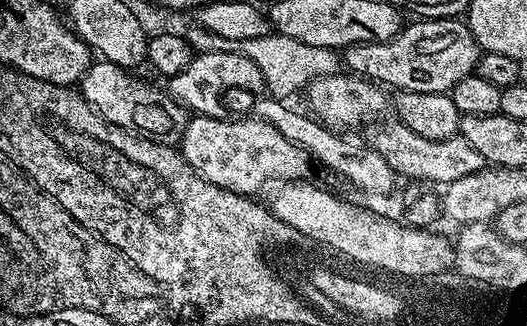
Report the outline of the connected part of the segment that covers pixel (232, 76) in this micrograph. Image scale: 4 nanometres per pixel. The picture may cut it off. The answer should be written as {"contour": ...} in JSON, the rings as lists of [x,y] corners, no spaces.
{"contour":[[[235,48],[208,51],[191,56],[188,67],[180,71],[180,75],[169,78],[168,92],[191,114],[204,117],[225,118],[228,110],[221,102],[221,96],[228,88],[234,88],[243,94],[261,94],[267,88],[266,80],[262,77],[260,67],[252,63],[242,52]]]}

